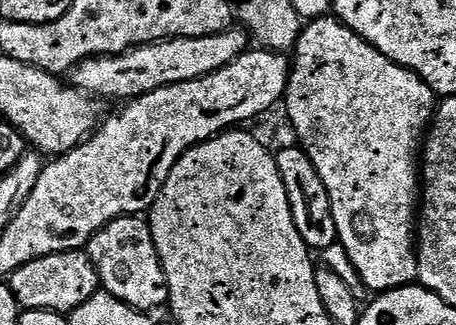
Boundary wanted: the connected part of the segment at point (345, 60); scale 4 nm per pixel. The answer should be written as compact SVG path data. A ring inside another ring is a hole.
M314 18L301 29L294 47L286 116L296 129L299 145L310 156L326 184L339 245L348 254L359 281L376 290L372 292L413 285L420 273L418 254L414 249L414 223L418 218L418 155L431 127L437 102L437 95L419 76L378 52L378 48L355 34L339 18Z

